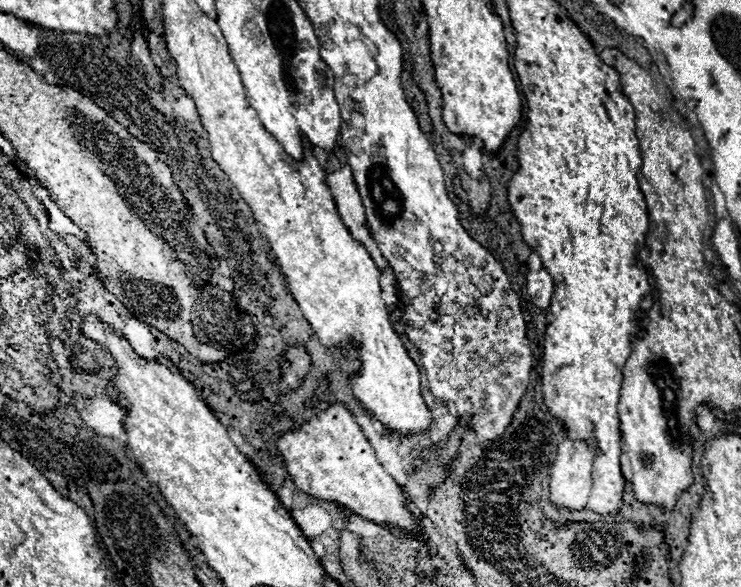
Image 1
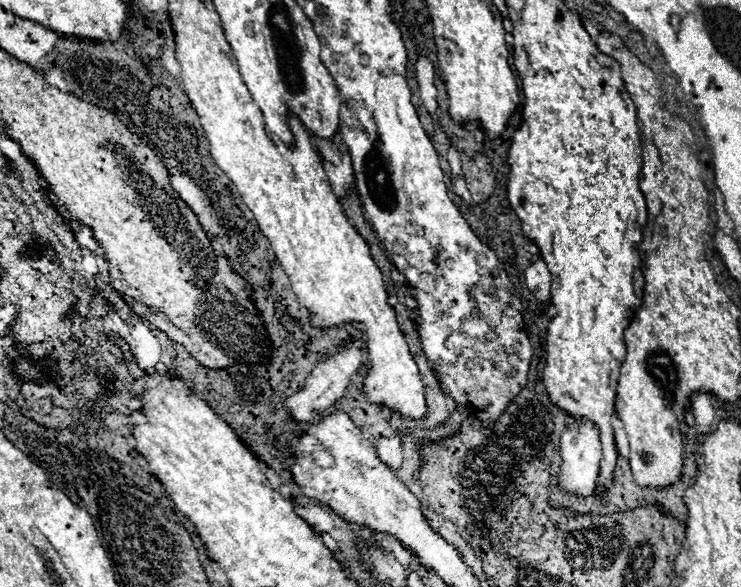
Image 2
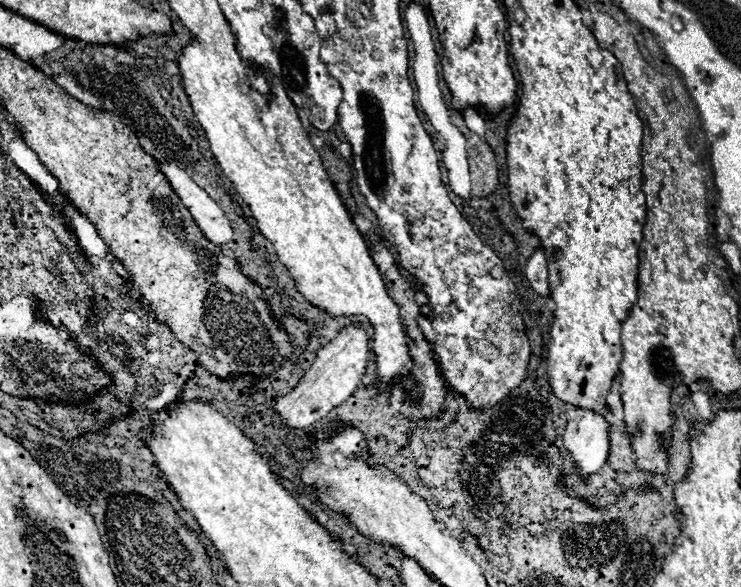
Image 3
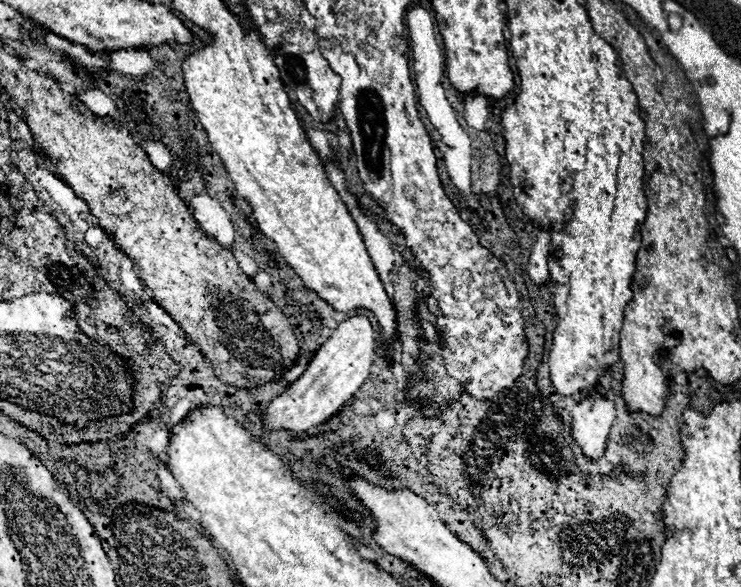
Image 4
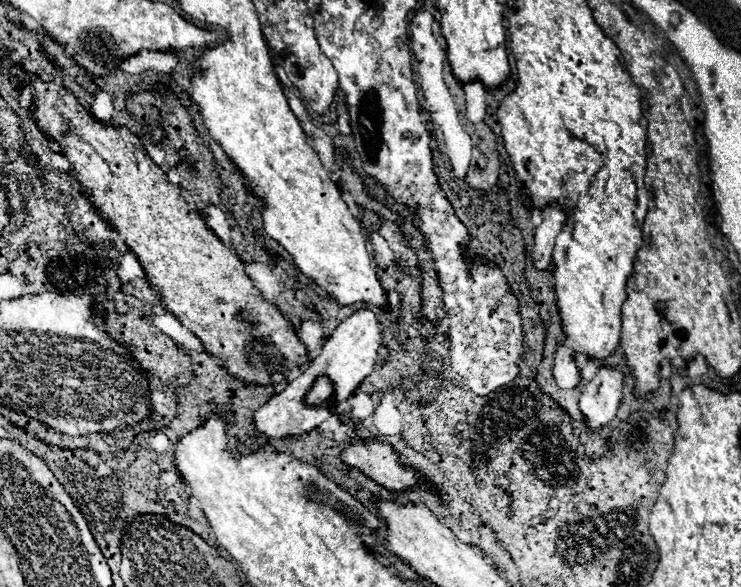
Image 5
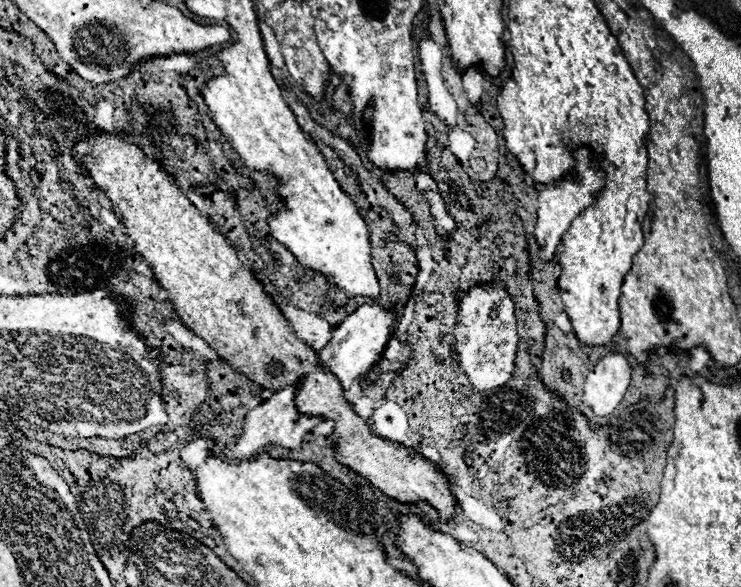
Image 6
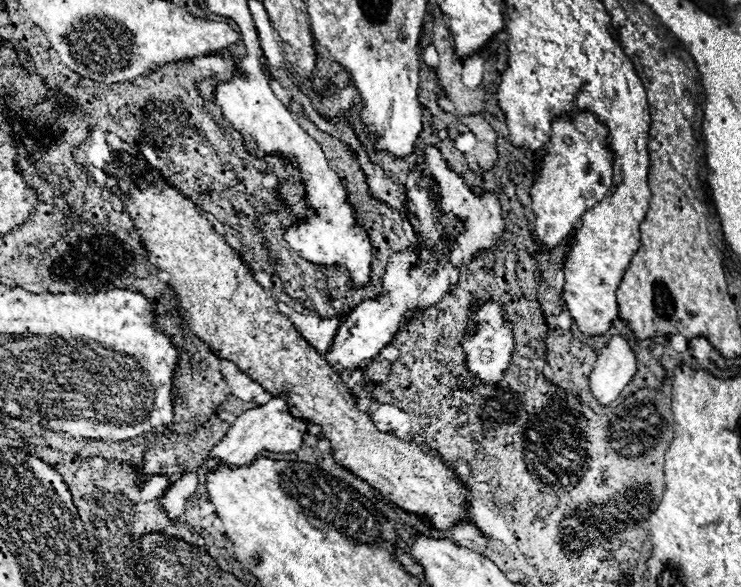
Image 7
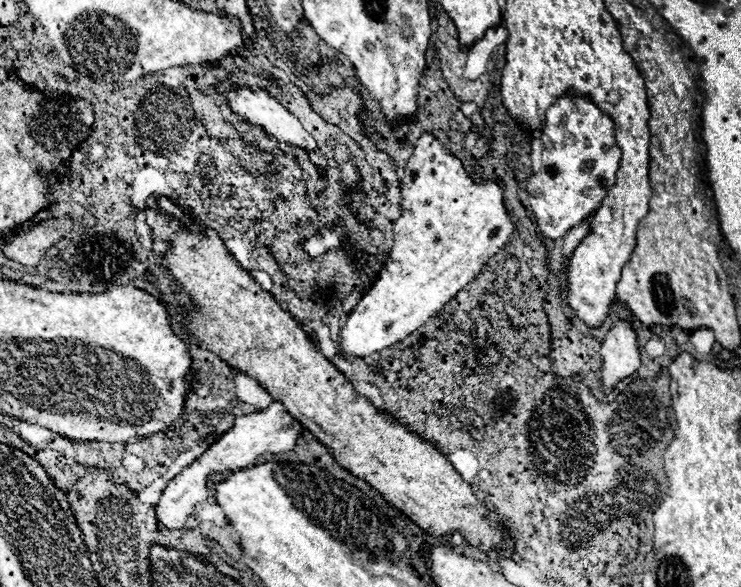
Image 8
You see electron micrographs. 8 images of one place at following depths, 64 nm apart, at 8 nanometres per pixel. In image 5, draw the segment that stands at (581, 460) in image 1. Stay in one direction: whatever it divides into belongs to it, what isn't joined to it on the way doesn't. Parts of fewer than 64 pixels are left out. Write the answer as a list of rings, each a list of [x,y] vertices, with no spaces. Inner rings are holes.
[[[612,366],[598,368],[596,376],[586,384],[578,410],[586,418],[588,430],[602,430],[616,418],[616,410],[622,400],[622,384],[624,374]]]

